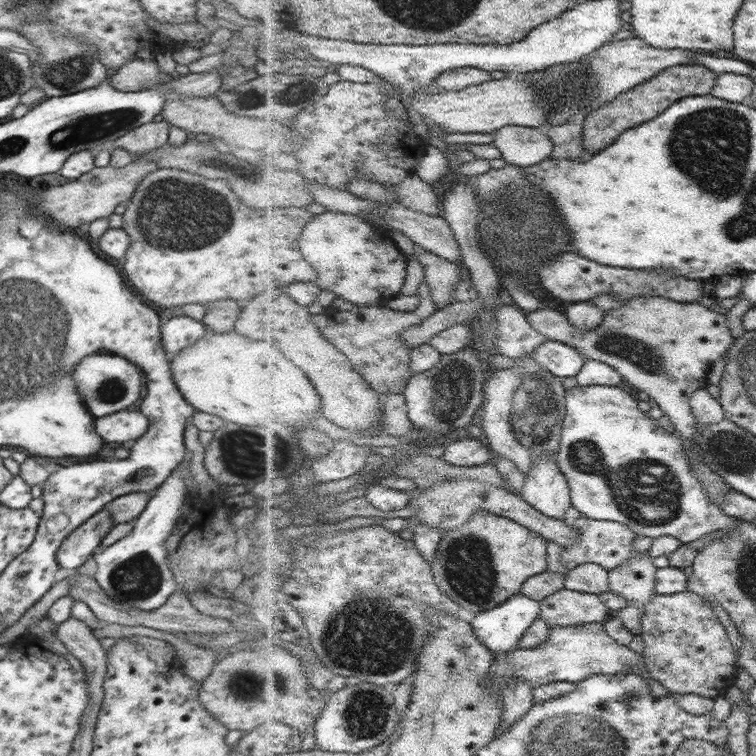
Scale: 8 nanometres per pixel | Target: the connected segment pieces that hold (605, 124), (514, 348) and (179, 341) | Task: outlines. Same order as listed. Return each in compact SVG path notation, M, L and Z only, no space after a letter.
M696 63L672 66L664 70L659 76L622 93L616 100L604 104L598 110L587 115L584 131L585 145L588 150L598 154L604 148L612 146L625 132L658 118L663 112L670 109L675 102L682 101L683 98L690 96L707 95L715 88L716 84L718 84L718 74L710 70L708 66Z
M516 304L502 306L495 315L498 321L498 340L495 342L501 354L516 360L534 354L537 348L549 339L534 329L528 312Z
M189 316L170 318L160 326L162 333L162 346L170 355L180 352L192 343L200 341L206 334L206 326L201 321Z

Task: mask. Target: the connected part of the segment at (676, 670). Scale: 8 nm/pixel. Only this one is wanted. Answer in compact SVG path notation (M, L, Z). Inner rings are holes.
M692 589L672 595L657 593L648 604L640 637L645 643L645 668L654 681L659 681L672 694L700 694L716 699L725 696L736 670L734 646L718 622L709 602Z

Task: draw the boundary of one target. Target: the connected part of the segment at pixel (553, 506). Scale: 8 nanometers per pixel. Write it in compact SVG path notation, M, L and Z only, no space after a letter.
M546 455L532 467L523 496L544 514L565 520L573 505L571 484L556 455Z

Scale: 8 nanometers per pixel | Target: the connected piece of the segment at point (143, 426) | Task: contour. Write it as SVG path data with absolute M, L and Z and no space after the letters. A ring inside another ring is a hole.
M135 408L95 417L95 431L105 442L136 440L146 432L148 425L146 416Z

